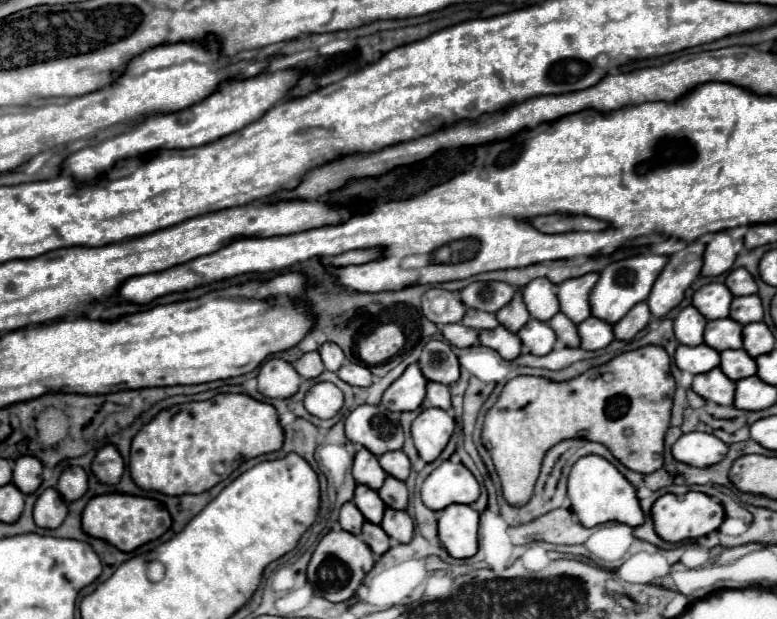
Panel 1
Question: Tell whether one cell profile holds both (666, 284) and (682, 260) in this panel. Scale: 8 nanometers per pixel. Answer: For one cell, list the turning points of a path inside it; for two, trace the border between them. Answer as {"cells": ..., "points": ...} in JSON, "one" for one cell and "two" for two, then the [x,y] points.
{"cells":"one","points":[[669,270]]}

